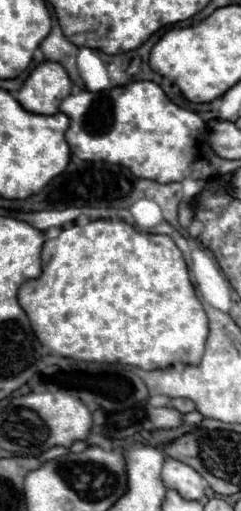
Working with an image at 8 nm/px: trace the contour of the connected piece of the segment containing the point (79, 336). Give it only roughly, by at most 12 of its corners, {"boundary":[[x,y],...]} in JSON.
{"boundary":[[97,219],[43,245],[43,347],[197,365],[209,321],[167,235]]}

